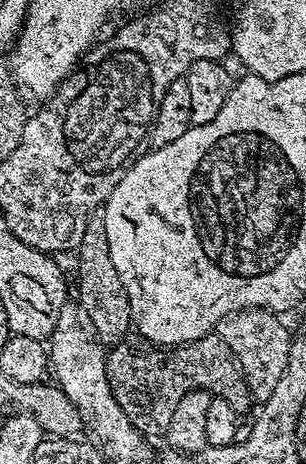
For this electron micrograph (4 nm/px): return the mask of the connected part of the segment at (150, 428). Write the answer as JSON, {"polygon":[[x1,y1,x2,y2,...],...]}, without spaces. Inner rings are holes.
{"polygon":[[208,334,188,344,180,344,170,350,152,350,146,343,124,342,114,345,106,353,107,377,117,398,117,406,125,410,129,422,148,438,166,437,169,421,177,402,197,389,205,389,211,395,225,398,235,412,245,414,253,404,251,389,241,362,218,334]]}

